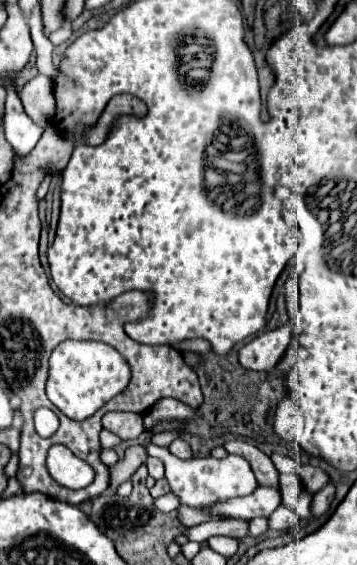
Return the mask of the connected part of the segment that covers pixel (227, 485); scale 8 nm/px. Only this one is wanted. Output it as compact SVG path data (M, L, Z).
M153 442L147 446L147 454L159 458L165 464L165 478L169 480L173 494L177 494L183 500L183 504L187 504L187 506L207 506L217 500L245 496L257 488L257 480L253 476L251 464L239 454L229 454L221 460L217 460L213 456L183 460L183 458L171 454L169 448L157 446Z

